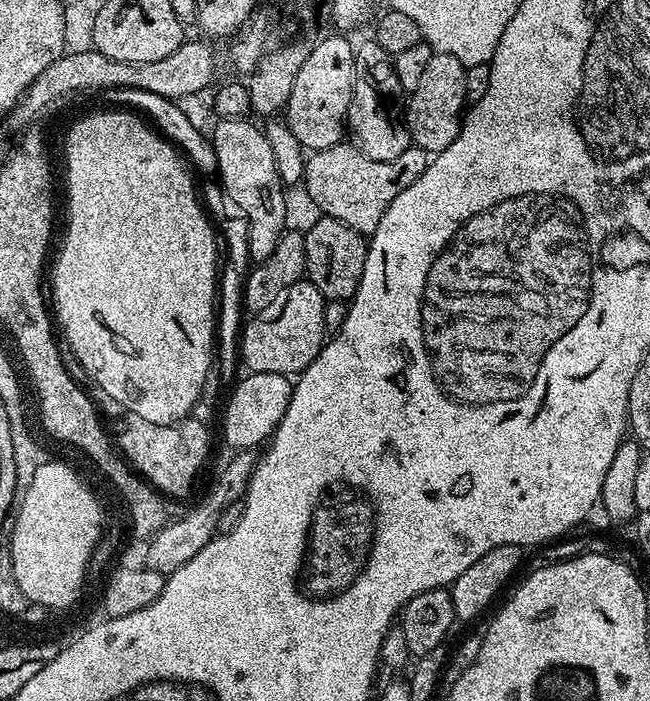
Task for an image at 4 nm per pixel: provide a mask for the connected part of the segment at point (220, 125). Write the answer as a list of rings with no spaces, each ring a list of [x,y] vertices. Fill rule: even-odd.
[[[248,118],[219,119],[210,139],[217,155],[220,187],[225,197],[240,207],[239,215],[247,220],[249,258],[252,262],[259,262],[274,254],[274,246],[278,246],[278,238],[286,230],[286,186],[278,178],[274,153],[270,150],[270,142],[266,142],[263,127],[250,121]]]

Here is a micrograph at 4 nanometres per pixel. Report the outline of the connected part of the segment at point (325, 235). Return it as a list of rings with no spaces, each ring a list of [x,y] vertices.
[[[321,215],[320,220],[304,233],[304,276],[326,298],[351,298],[362,282],[362,270],[368,253],[368,240],[338,218]]]

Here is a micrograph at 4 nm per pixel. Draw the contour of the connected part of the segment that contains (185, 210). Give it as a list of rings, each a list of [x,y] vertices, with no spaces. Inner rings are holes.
[[[112,111],[116,112],[96,112],[93,116],[82,117],[77,124],[69,126],[68,133],[64,136],[64,176],[68,179],[68,229],[64,232],[64,245],[61,246],[60,253],[56,256],[56,265],[52,268],[50,296],[51,299],[52,296],[56,299],[54,316],[58,324],[60,319],[60,324],[64,327],[64,336],[68,339],[77,362],[84,367],[85,374],[109,396],[107,399],[111,403],[125,405],[127,411],[137,420],[145,420],[151,424],[177,424],[193,415],[192,407],[199,402],[200,395],[204,392],[208,371],[212,372],[214,368],[218,232],[215,227],[212,229],[212,224],[208,221],[209,213],[198,195],[197,185],[196,188],[192,185],[193,173],[182,159],[181,153],[165,140],[155,127],[145,123],[135,111]]]

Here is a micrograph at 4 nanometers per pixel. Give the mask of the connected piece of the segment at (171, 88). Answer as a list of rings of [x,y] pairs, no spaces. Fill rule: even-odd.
[[[203,39],[182,43],[174,54],[166,58],[158,58],[158,62],[114,62],[114,58],[106,58],[101,52],[87,50],[88,52],[76,52],[65,54],[51,64],[29,86],[19,104],[14,109],[14,116],[28,122],[33,119],[35,112],[43,110],[47,104],[55,102],[59,96],[67,92],[96,92],[109,88],[137,88],[146,90],[150,94],[162,94],[167,100],[183,101],[183,96],[199,97],[204,88],[213,87],[212,79],[216,76],[216,52]]]

